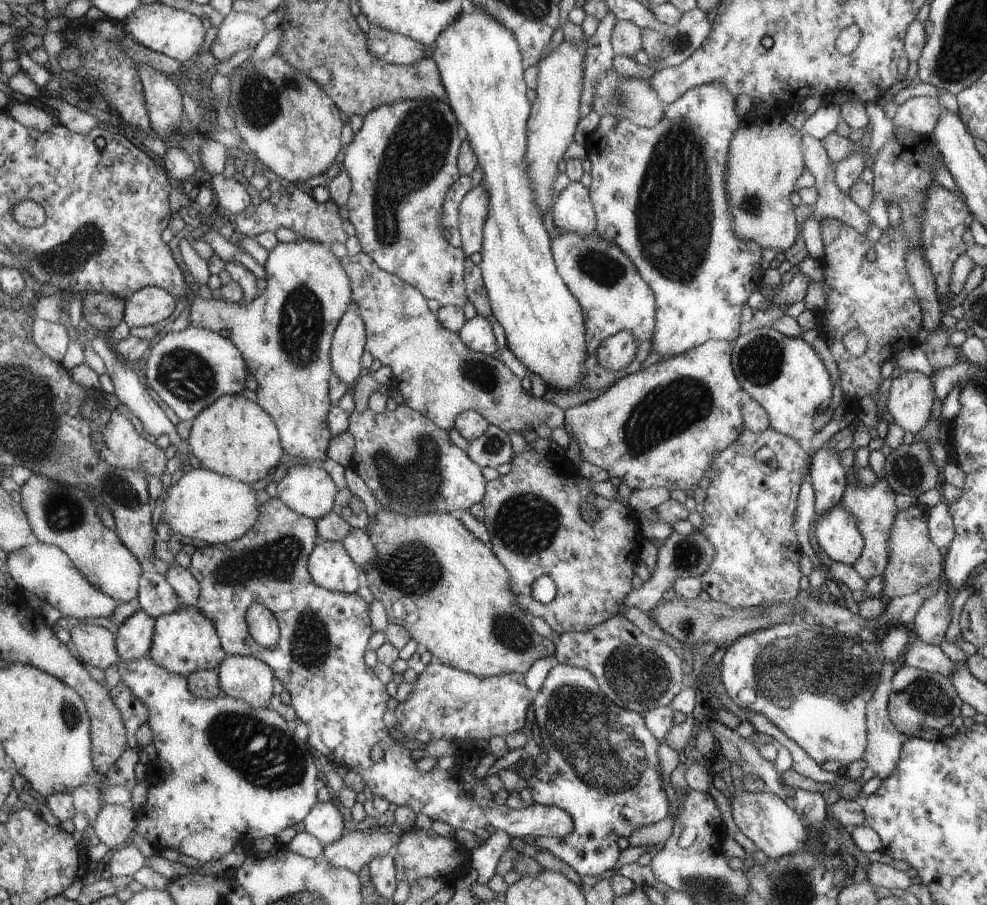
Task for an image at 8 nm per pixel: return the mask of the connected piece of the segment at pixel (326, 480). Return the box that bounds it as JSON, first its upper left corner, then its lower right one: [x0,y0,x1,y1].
[277,464,336,520]

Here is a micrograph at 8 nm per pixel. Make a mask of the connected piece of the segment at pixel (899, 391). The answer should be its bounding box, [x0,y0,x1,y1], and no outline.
[886,371,933,435]

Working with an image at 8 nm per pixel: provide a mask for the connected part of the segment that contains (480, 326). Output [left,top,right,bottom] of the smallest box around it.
[457,316,499,354]

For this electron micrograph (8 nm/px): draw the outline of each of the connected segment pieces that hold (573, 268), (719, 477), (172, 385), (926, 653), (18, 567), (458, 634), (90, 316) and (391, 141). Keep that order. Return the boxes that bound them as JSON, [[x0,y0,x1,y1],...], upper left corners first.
[[551,232,658,392],[699,427,811,608],[144,325,246,421],[903,639,956,680],[8,540,119,620],[365,507,556,678],[82,292,124,335],[344,98,469,308]]

